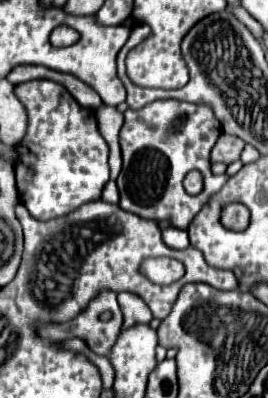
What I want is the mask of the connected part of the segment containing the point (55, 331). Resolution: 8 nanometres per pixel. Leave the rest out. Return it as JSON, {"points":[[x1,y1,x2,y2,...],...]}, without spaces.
{"points":[[103,291,101,297,95,297,89,307,77,315,73,321,67,321,67,323,53,323,53,325,47,325,47,327,41,327,41,337,45,339,55,339,55,341,63,341,63,339,73,339,73,337,79,337,81,341,85,341,85,345,101,355,101,357,107,357,109,351,113,349,119,333,121,333,121,325,123,325,123,315,119,311,119,303,117,303,117,293,111,293,111,291]]}

